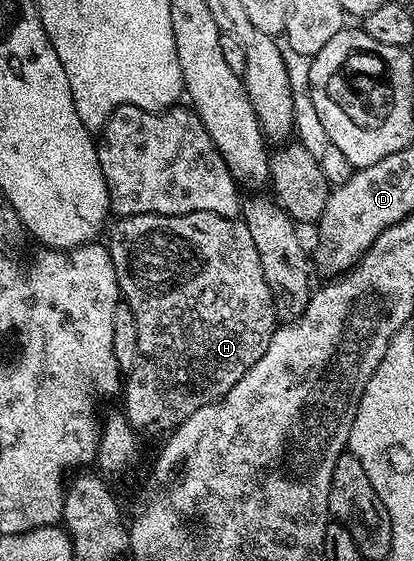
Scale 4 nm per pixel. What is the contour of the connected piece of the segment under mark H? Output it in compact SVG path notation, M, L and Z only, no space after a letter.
M190 212L189 214L125 214L117 217L107 231L106 245L110 252L110 260L114 264L114 272L118 276L120 297L134 312L134 320L138 324L138 352L140 358L132 370L127 371L126 381L122 386L124 407L122 413L137 435L167 435L187 420L198 408L217 402L258 360L262 360L262 352L270 344L270 336L278 325L274 312L274 300L270 296L270 288L266 284L266 276L262 276L262 260L258 260L258 248L254 248L254 239L250 237L250 228L246 228L244 219L237 216L227 218L214 212Z

